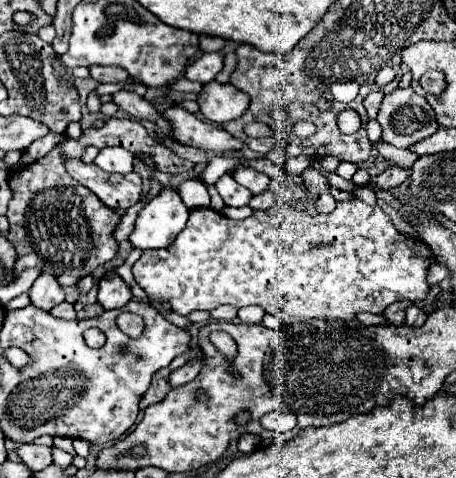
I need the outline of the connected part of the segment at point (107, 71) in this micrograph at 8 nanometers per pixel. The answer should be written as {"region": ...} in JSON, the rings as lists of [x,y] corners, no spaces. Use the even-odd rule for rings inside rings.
{"region":[[[90,67],[90,75],[98,83],[122,83],[128,79],[128,73],[120,67]]]}

